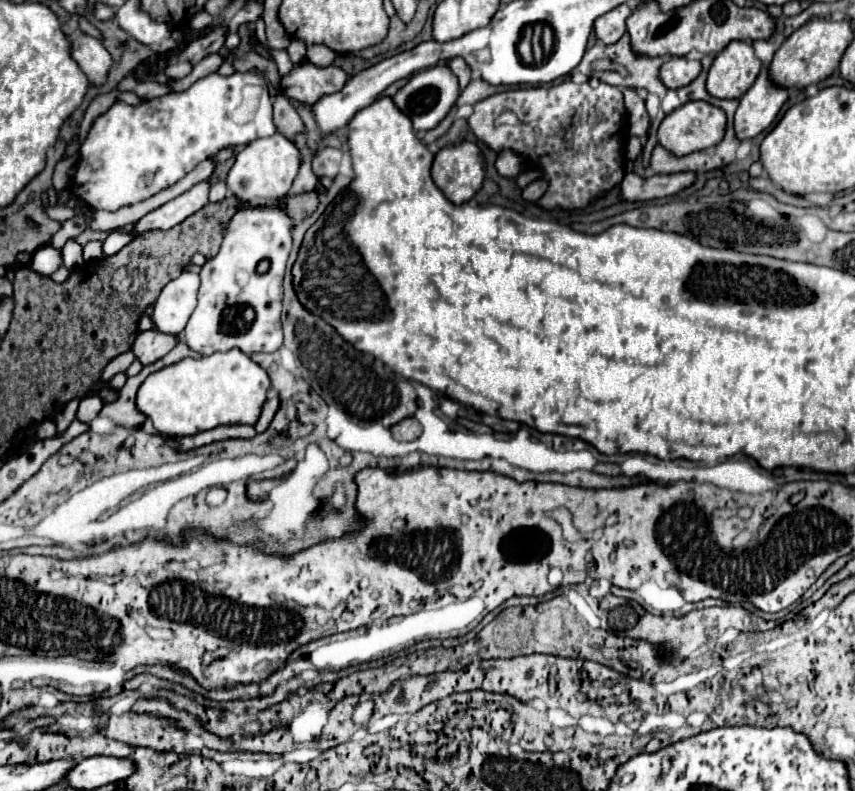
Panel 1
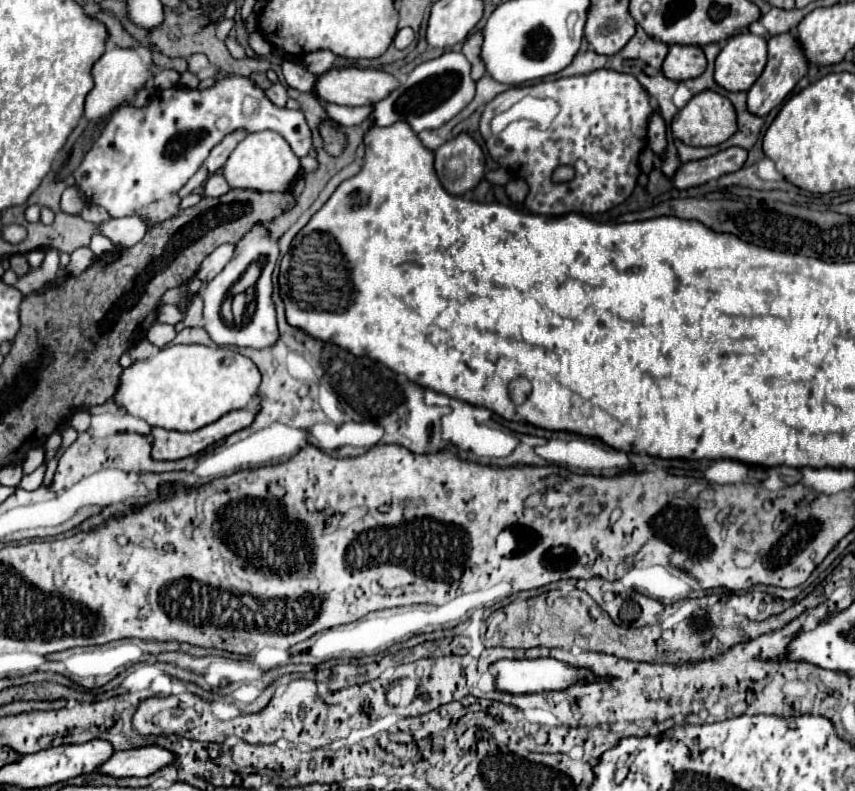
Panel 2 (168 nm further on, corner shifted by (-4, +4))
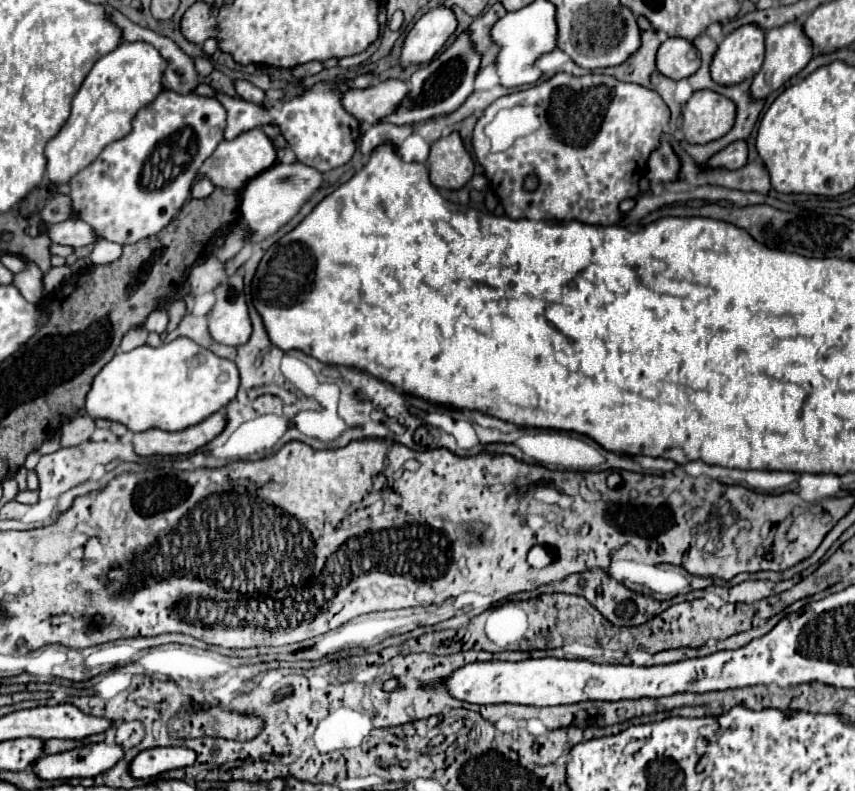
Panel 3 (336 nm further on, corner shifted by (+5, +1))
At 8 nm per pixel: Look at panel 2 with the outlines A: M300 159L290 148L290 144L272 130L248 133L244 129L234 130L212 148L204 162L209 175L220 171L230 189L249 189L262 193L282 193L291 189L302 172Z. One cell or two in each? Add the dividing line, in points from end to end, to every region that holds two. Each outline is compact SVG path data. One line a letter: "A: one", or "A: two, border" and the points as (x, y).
A: two, border (248, 135), (230, 151), (220, 170)

